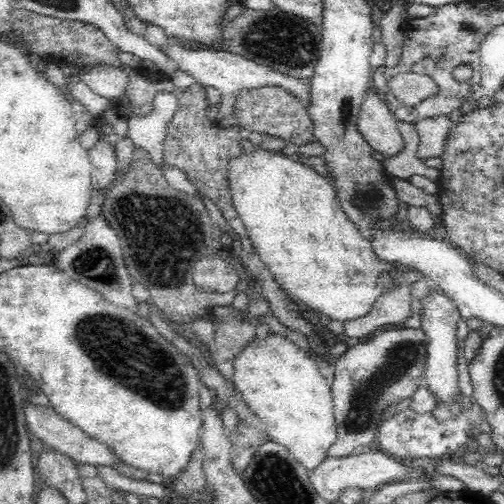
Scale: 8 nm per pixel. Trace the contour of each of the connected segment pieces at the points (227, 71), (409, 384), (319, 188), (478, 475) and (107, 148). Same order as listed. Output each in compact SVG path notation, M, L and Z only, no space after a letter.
M176 44L176 46L170 46L170 48L164 48L164 54L167 54L182 72L186 72L186 74L196 79L196 83L200 83L207 88L214 88L221 95L224 108L218 110L218 117L215 119L216 124L220 127L229 128L236 123L234 106L236 106L236 100L238 100L238 94L242 94L244 91L260 90L260 88L266 88L266 86L284 88L289 94L296 96L307 104L307 110L310 108L312 102L311 79L296 79L279 70L272 70L269 66L248 60L248 58L239 54L222 50L216 51L199 47L198 50L190 50L190 48L184 48L184 46Z
M415 322L399 329L380 331L372 339L347 348L332 364L335 371L331 395L337 441L329 446L327 456L340 458L376 444L375 436L379 424L387 415L386 410L412 398L422 384L426 360L426 335Z
M256 150L254 154L234 158L227 178L235 209L246 227L247 238L252 240L255 254L267 266L278 286L293 300L304 302L308 310L325 314L332 322L346 322L367 315L375 300L384 294L376 285L381 273L388 272L395 287L410 286L419 280L420 271L382 262L375 256L372 245L339 206L333 183L314 169L282 154Z
M448 458L438 459L434 469L439 475L452 476L463 482L463 489L485 496L500 488L502 479L484 473L483 466L476 468L464 463L452 463Z
M108 139L99 141L87 154L92 166L92 184L96 190L108 186L115 178L117 169L115 144Z

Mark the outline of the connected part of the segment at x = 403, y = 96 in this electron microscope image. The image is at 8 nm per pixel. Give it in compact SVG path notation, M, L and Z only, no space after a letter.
M400 74L390 79L390 91L394 97L400 98L404 105L412 107L424 98L433 96L434 83L427 75Z

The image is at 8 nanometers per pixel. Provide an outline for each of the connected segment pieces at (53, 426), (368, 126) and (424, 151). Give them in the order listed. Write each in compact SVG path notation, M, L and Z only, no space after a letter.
M27 403L26 408L22 409L26 413L29 431L35 434L36 438L39 438L44 445L48 445L51 450L60 451L80 464L110 467L110 464L118 462L118 457L116 457L114 450L110 449L110 446L88 437L80 427L74 426L70 421L63 419L52 407Z
M374 90L363 97L357 121L358 133L374 148L374 151L384 157L397 156L405 148L397 122L382 97Z
M436 116L436 118L420 119L416 124L416 130L420 137L420 145L416 157L422 163L440 157L446 146L446 139L452 122L446 116Z

